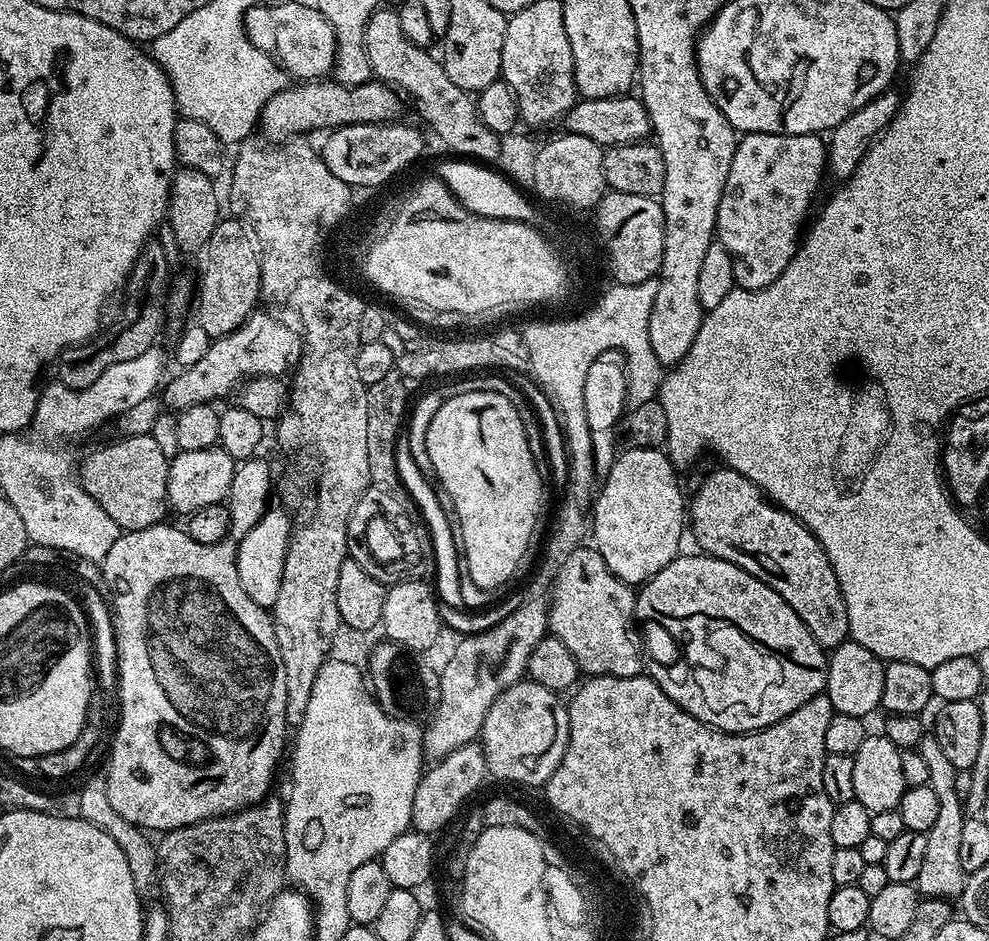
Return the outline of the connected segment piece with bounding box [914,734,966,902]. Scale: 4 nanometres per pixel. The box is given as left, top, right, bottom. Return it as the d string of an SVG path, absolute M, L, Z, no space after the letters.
M931 734L925 735L918 750L930 770L927 783L934 790L934 794L938 794L938 818L934 826L930 826L930 830L926 833L926 858L922 858L922 870L918 870L918 878L914 882L914 887L921 897L931 901L955 901L964 892L966 879L959 852L966 808L958 798L958 790L954 790L954 778L958 769L954 766L954 762L948 761L942 748L938 746L935 736Z

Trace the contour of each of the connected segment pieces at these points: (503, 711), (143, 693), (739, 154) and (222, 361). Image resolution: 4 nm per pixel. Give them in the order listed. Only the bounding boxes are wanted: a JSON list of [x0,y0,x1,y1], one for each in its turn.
[[480,678,569,786],[98,522,286,834],[716,132,830,292],[163,311,302,410]]

